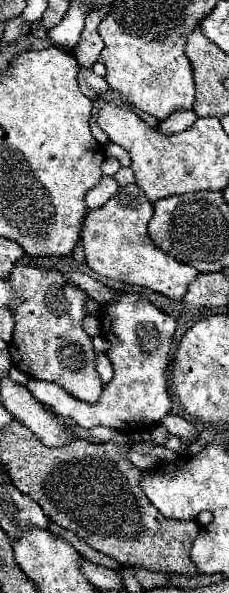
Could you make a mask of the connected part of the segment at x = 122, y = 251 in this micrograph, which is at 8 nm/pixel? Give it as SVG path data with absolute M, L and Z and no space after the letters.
M136 184L120 186L118 192L104 206L100 206L96 210L88 210L88 214L84 218L80 238L82 238L82 246L84 246L84 254L86 254L86 264L96 274L106 276L110 280L144 286L144 288L160 292L160 294L164 294L172 300L180 300L186 294L186 288L194 280L198 270L194 266L188 266L188 264L182 264L182 262L170 258L168 254L164 254L160 248L154 246L154 242L148 238L148 232L146 232L146 226L148 226L150 218L152 218L152 204L148 202L148 198L140 190L140 186L136 186Z

